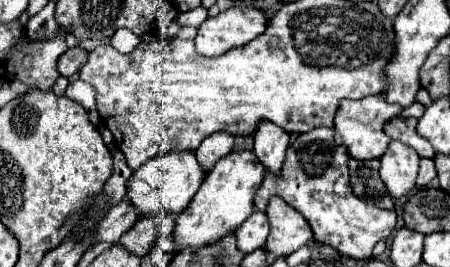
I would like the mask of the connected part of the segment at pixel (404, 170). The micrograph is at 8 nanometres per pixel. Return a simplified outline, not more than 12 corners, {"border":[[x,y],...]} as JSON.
{"border":[[392,140],[380,178],[394,200],[416,186],[416,150]]}

